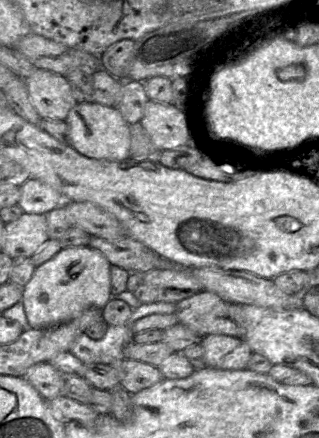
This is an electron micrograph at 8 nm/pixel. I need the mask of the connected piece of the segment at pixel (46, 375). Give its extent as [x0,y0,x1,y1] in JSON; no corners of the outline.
[23,362,64,399]

